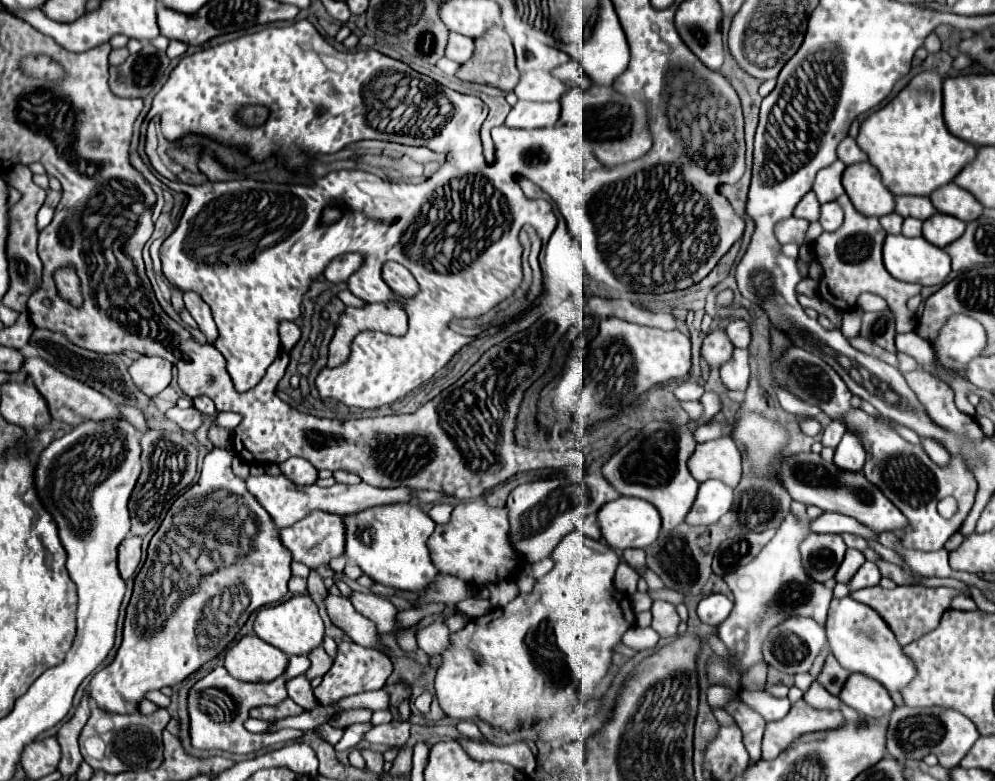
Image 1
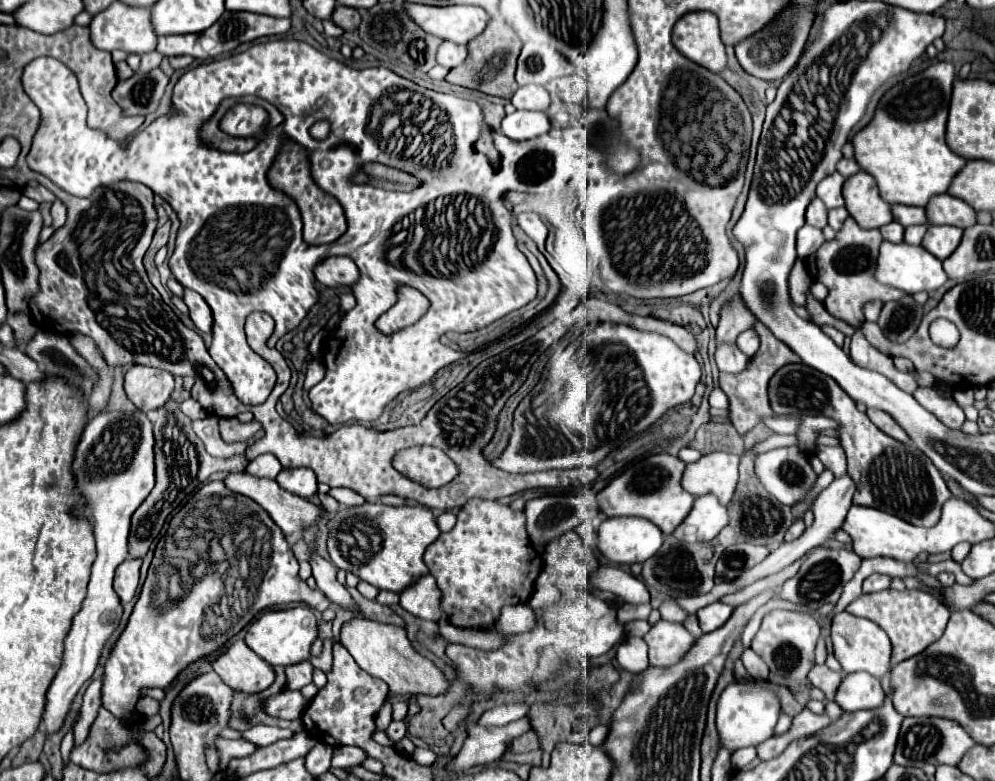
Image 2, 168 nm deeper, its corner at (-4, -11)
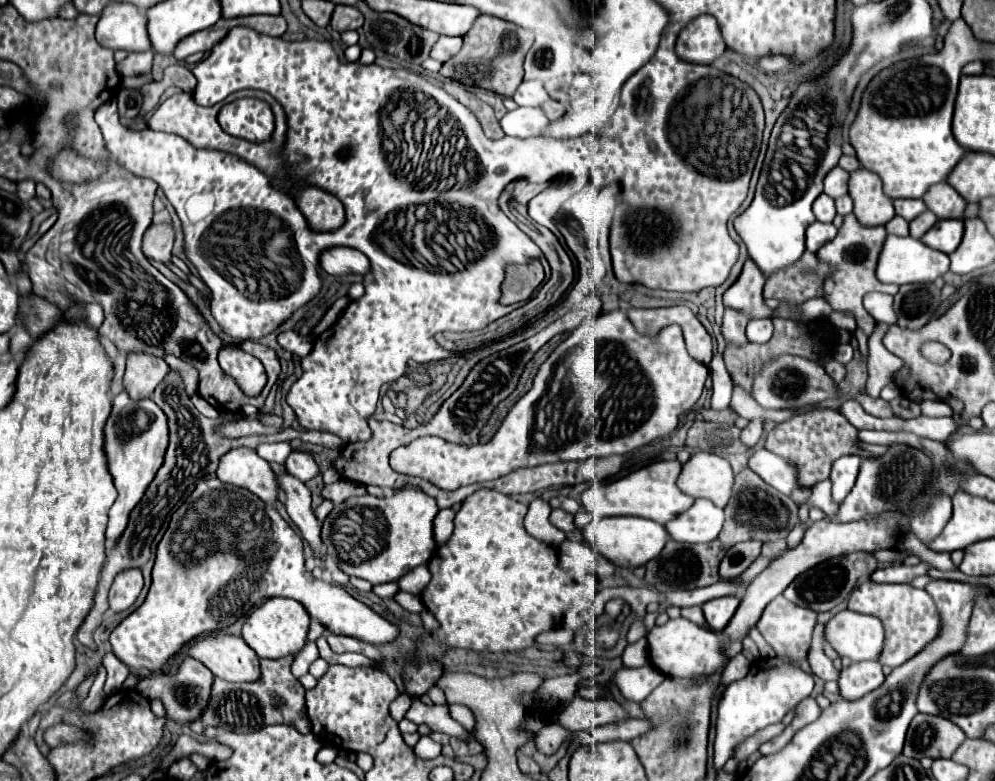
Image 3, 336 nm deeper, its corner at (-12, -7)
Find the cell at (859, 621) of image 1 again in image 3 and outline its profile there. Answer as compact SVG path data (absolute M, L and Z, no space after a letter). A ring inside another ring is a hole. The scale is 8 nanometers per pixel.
M841 610L825 624L825 640L839 656L849 656L853 662L877 660L883 646L883 624L875 616Z

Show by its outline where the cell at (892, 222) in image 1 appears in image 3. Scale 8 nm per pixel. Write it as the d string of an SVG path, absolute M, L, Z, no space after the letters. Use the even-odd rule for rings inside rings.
M895 216L885 224L887 234L897 234L897 236L909 236L909 222L903 220L901 216Z

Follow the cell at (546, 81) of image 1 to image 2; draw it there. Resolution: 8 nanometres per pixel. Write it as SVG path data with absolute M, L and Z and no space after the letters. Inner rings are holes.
M529 84L529 86L521 86L511 98L511 102L515 108L521 110L547 110L551 104L551 96L543 86Z

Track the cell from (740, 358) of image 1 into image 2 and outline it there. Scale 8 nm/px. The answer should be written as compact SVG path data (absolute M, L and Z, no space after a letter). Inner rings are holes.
M719 346L715 352L715 360L719 372L727 372L727 374L743 372L749 364L749 358L737 346Z

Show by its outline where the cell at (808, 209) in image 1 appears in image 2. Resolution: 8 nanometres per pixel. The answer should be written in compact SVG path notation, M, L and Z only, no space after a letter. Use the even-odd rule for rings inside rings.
M815 198L815 200L807 206L805 220L807 220L807 224L811 224L811 226L815 226L815 228L825 228L825 226L827 226L827 208L825 208L825 204L823 204L819 198Z

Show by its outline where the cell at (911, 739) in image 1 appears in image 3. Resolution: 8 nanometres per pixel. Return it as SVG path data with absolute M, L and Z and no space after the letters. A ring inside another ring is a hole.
M917 714L907 730L903 754L911 758L951 758L965 740L965 732L941 716Z

